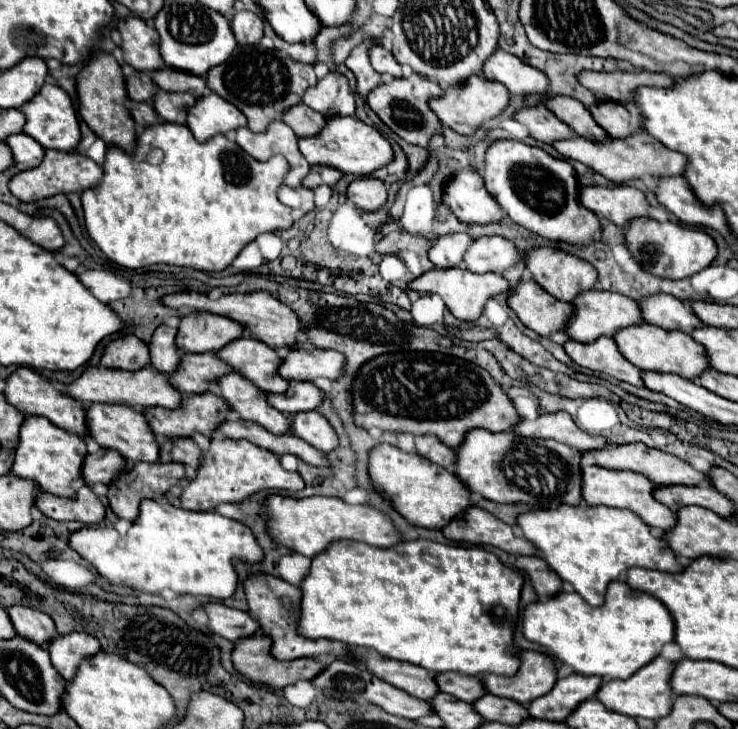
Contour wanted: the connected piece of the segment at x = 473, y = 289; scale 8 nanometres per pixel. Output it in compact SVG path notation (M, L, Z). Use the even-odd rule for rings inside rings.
M453 267L453 269L431 269L427 273L423 273L421 277L417 277L415 281L409 283L409 289L415 289L415 291L423 291L423 293L437 293L441 295L441 299L445 301L447 309L459 319L459 321L465 321L465 323L473 323L481 317L483 309L485 309L485 303L501 293L509 293L511 291L511 285L509 281L503 277L503 275L497 275L497 273L473 273L469 269L463 269L463 267Z

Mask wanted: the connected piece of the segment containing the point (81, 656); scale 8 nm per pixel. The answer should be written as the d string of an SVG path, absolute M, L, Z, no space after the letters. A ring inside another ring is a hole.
M87 633L59 635L49 643L51 663L65 681L71 681L81 661L93 657L95 653L99 653L99 649L101 649L99 641Z

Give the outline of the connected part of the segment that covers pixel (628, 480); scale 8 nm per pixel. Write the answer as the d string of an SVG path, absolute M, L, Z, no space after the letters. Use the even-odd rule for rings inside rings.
M581 465L581 495L589 505L607 505L607 507L619 507L619 509L629 509L633 511L637 517L641 517L641 521L645 521L649 527L667 531L675 525L675 513L665 507L663 503L657 503L651 495L653 491L653 483L641 475L641 473L633 473L633 471L613 471L613 469L605 469L605 467L597 467L597 465Z

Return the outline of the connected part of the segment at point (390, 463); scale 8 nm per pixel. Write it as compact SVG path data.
M381 443L369 451L369 479L377 493L393 505L393 509L415 527L441 529L453 517L459 517L471 503L469 491L455 477L455 473L445 471L417 453L403 453L395 445Z

